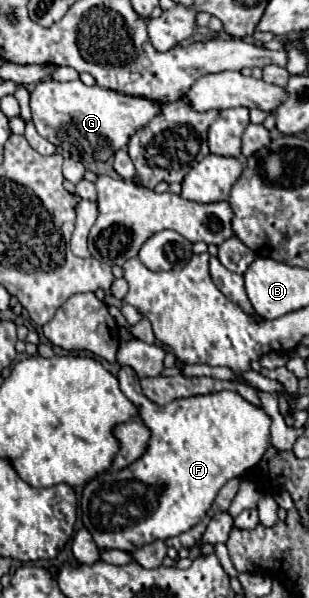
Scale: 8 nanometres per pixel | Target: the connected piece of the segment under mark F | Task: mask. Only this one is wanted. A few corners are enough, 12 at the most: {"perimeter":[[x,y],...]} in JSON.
{"perimeter":[[118,382],[148,452],[84,486],[98,548],[190,530],[270,446],[228,390],[156,406]]}

